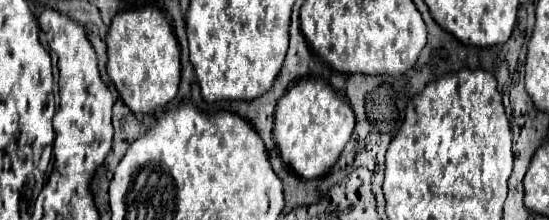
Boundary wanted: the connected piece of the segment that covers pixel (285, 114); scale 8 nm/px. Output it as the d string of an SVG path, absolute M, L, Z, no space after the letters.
M307 78L291 86L277 102L273 138L279 154L299 178L313 180L325 176L331 166L339 160L345 144L349 142L355 128L355 114L345 96L333 90L323 78Z

